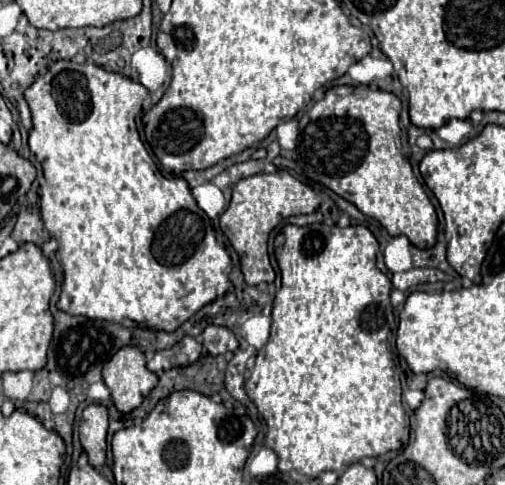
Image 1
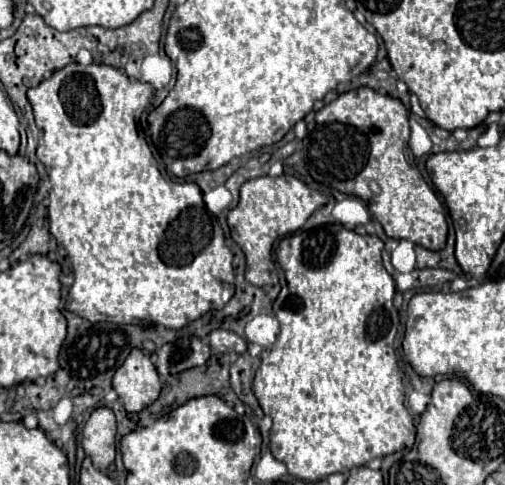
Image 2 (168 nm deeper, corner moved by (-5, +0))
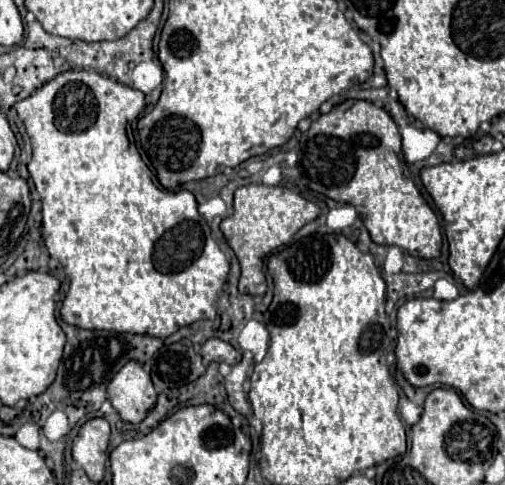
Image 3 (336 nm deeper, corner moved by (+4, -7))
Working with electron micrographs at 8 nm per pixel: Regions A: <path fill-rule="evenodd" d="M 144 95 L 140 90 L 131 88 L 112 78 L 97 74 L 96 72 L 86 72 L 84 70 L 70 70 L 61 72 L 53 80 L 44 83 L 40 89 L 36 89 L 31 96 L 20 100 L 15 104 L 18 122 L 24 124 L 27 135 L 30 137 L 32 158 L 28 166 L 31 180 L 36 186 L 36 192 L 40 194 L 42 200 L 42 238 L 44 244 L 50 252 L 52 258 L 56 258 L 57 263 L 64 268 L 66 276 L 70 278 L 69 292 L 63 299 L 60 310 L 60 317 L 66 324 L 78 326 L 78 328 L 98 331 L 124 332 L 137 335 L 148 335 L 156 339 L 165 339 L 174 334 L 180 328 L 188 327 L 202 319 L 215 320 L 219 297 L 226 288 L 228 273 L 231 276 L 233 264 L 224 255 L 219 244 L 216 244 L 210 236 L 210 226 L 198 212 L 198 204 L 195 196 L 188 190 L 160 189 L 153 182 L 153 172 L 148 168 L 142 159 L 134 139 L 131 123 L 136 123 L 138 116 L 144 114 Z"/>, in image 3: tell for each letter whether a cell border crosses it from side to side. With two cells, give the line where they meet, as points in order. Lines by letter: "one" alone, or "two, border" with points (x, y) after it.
A: one

